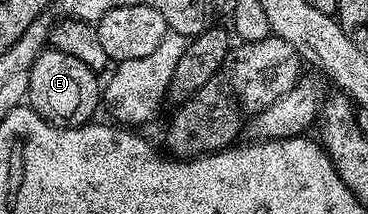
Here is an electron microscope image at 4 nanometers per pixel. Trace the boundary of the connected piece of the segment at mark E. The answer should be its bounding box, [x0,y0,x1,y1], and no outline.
[28,47,100,127]

